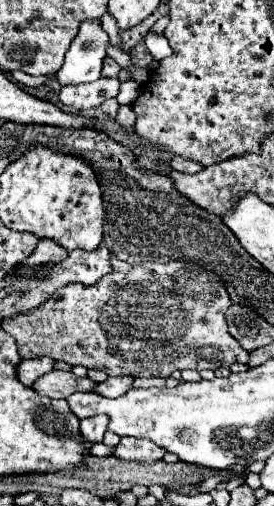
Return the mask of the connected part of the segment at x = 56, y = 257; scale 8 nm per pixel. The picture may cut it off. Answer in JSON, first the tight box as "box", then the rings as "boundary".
{"box":[20,238,69,269],"boundary":[[[43,238],[39,240],[35,251],[20,265],[22,269],[35,268],[45,263],[59,263],[69,255],[69,251],[53,240]]]}

